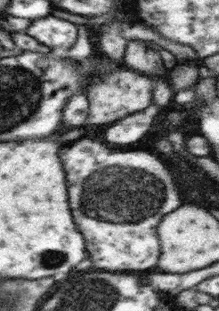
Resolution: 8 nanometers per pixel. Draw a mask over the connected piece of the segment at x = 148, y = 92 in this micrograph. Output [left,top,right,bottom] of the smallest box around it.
[87,70,155,124]

